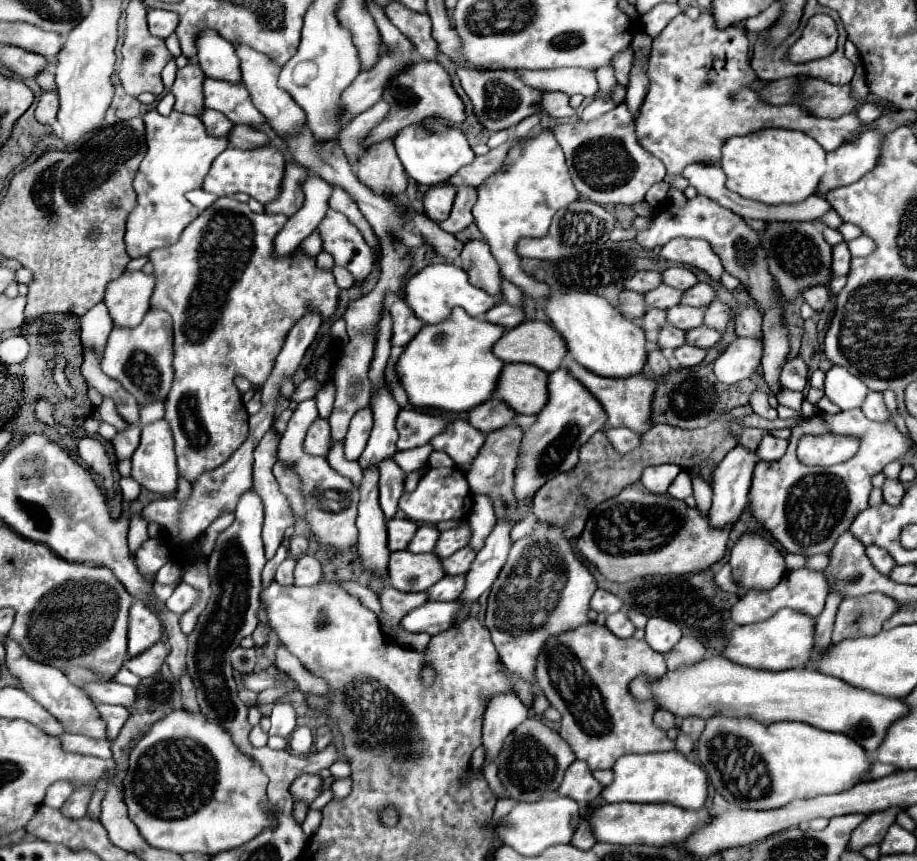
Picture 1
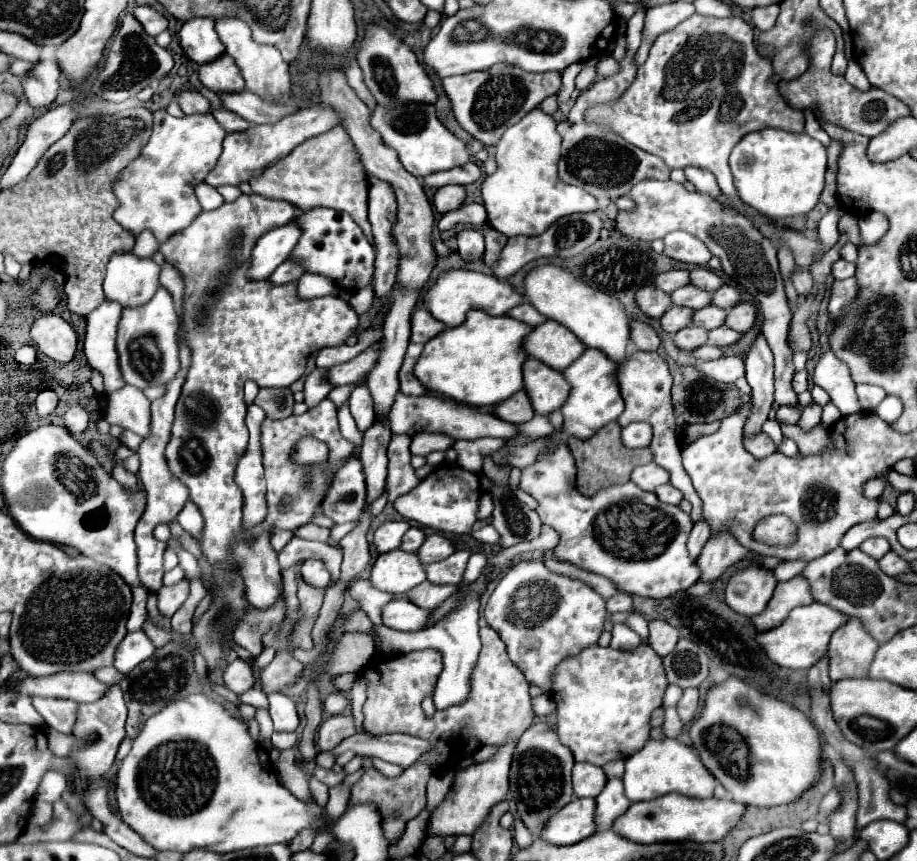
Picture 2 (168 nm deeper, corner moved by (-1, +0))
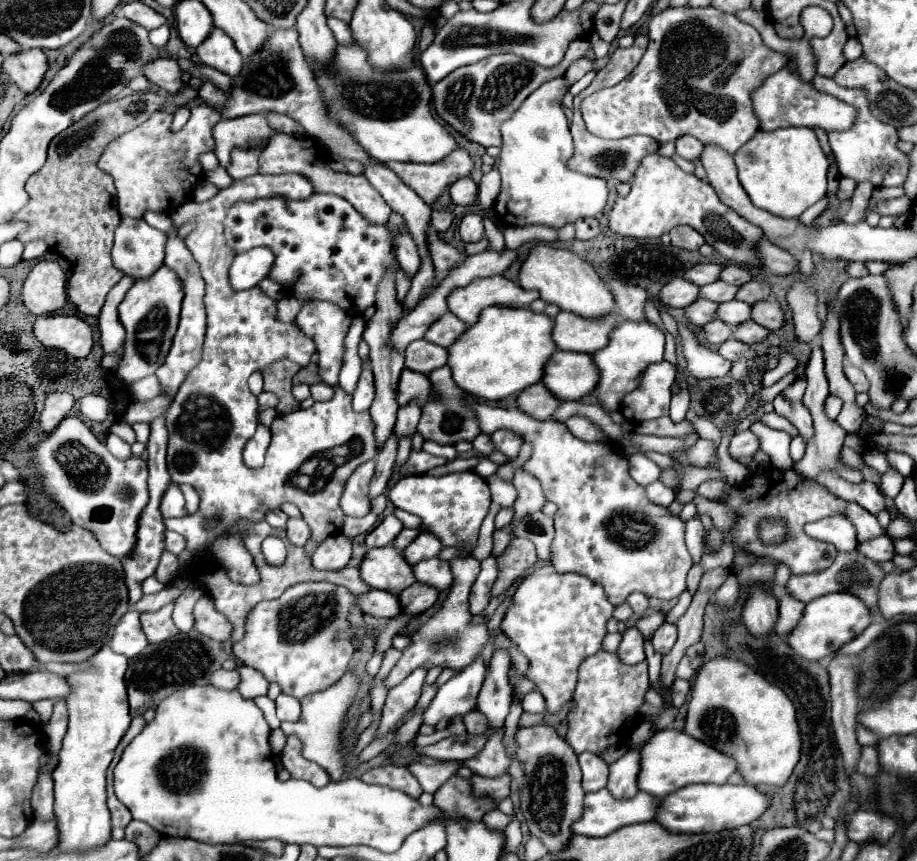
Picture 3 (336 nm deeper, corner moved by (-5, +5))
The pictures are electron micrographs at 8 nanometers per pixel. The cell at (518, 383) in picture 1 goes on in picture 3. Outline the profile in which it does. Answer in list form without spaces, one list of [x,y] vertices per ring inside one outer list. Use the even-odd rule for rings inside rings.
[[[556,351],[544,373],[544,385],[560,401],[582,399],[596,389],[596,381],[600,381],[600,373],[596,373],[590,353]]]

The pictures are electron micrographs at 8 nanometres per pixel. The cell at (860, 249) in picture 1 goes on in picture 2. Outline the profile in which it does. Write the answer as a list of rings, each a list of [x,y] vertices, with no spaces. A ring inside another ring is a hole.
[[[866,214],[864,218],[860,218],[860,244],[858,244],[858,248],[872,246],[886,232],[888,232],[888,220],[882,214]]]

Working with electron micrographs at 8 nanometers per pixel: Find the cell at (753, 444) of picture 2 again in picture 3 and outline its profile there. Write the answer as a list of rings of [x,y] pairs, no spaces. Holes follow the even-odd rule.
[[[752,431],[736,433],[728,445],[728,453],[732,459],[752,457],[758,451],[758,437]]]

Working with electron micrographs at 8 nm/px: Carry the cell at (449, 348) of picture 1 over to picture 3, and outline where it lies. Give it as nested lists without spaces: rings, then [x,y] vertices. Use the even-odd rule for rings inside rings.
[[[488,307],[482,311],[480,321],[472,325],[450,349],[448,365],[454,373],[458,387],[482,401],[498,401],[516,395],[522,389],[540,383],[544,367],[556,353],[552,341],[554,319],[546,313],[534,313],[528,307]]]

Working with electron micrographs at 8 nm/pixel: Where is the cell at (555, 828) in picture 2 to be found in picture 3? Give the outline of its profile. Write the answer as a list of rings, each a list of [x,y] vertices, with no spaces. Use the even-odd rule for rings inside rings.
[[[600,789],[600,791],[586,793],[584,798],[584,815],[580,821],[576,821],[572,825],[576,835],[590,835],[590,837],[604,837],[624,825],[634,825],[634,823],[644,823],[644,821],[654,821],[656,817],[656,809],[660,807],[660,799],[652,797],[650,793],[638,791],[636,797],[628,799],[628,801],[620,801],[616,797],[612,797],[612,793],[608,793],[608,789]]]

